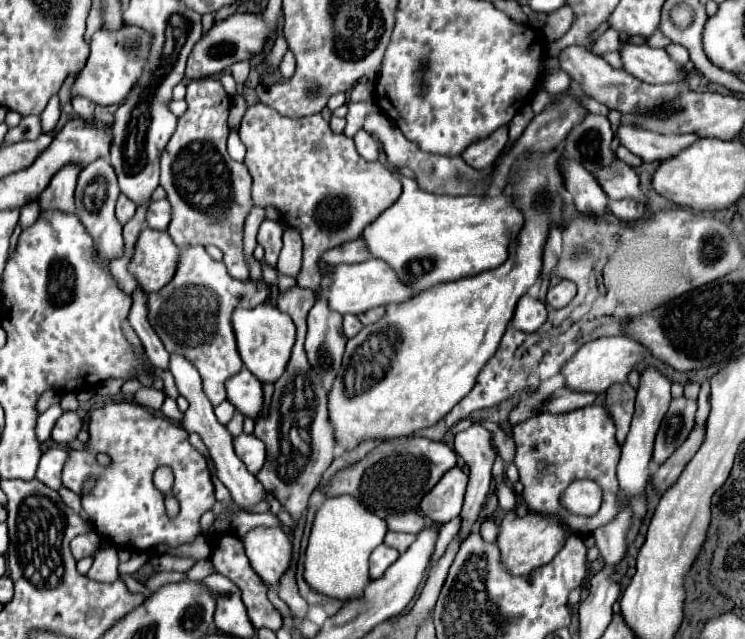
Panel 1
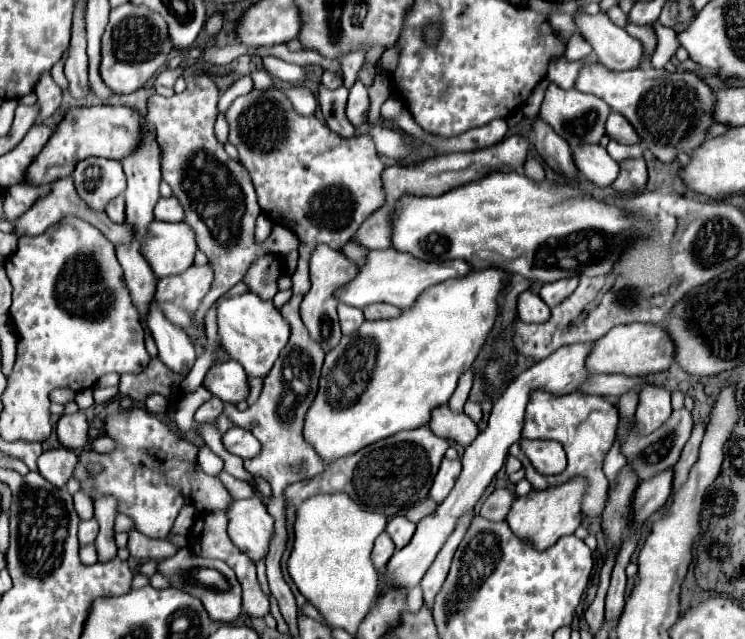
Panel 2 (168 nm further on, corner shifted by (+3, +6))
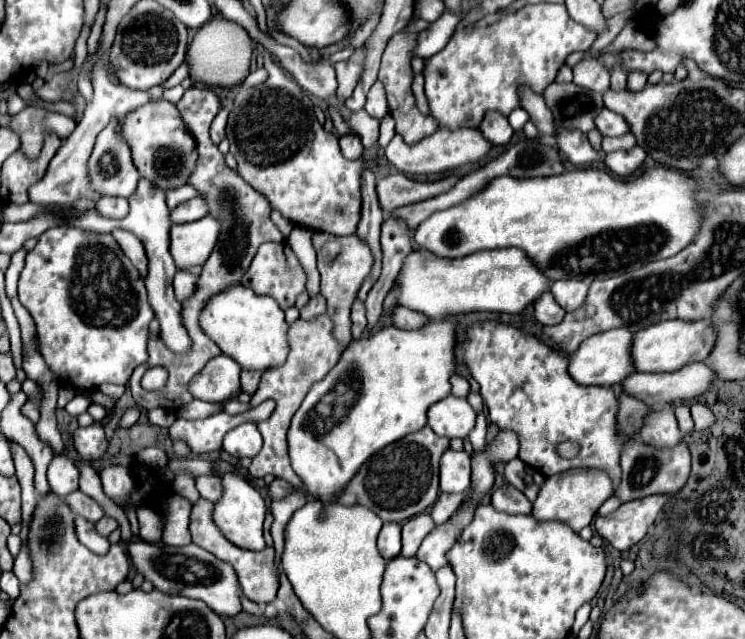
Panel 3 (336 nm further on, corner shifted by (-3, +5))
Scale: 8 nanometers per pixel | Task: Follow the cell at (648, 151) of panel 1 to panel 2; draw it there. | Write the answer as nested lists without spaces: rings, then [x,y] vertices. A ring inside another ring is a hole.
[[[611,112],[605,122],[605,134],[619,144],[637,144],[639,138],[633,130],[635,128],[631,128],[631,124],[623,116],[619,116],[619,112]]]

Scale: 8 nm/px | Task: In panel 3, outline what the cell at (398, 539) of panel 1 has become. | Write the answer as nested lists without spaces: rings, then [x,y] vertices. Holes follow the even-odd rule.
[[[419,513],[417,517],[411,517],[409,521],[403,523],[403,551],[401,555],[405,557],[413,557],[417,547],[421,545],[421,541],[425,539],[425,535],[435,527],[433,519],[429,517],[429,513]]]

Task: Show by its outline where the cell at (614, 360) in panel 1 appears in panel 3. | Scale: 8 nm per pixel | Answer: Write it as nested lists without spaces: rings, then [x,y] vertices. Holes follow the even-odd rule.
[[[659,321],[649,325],[649,329],[641,329],[633,335],[631,361],[635,371],[677,371],[687,363],[707,359],[713,343],[715,331],[711,329],[709,321]]]

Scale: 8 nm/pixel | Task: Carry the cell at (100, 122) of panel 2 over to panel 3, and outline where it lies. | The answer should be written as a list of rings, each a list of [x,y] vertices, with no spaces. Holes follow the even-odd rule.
[[[165,99],[151,101],[137,111],[131,111],[121,121],[121,137],[125,137],[125,143],[133,153],[133,163],[137,165],[137,171],[141,173],[141,177],[149,179],[165,191],[185,185],[197,159],[195,141],[181,123],[183,121],[179,119],[175,105]]]

